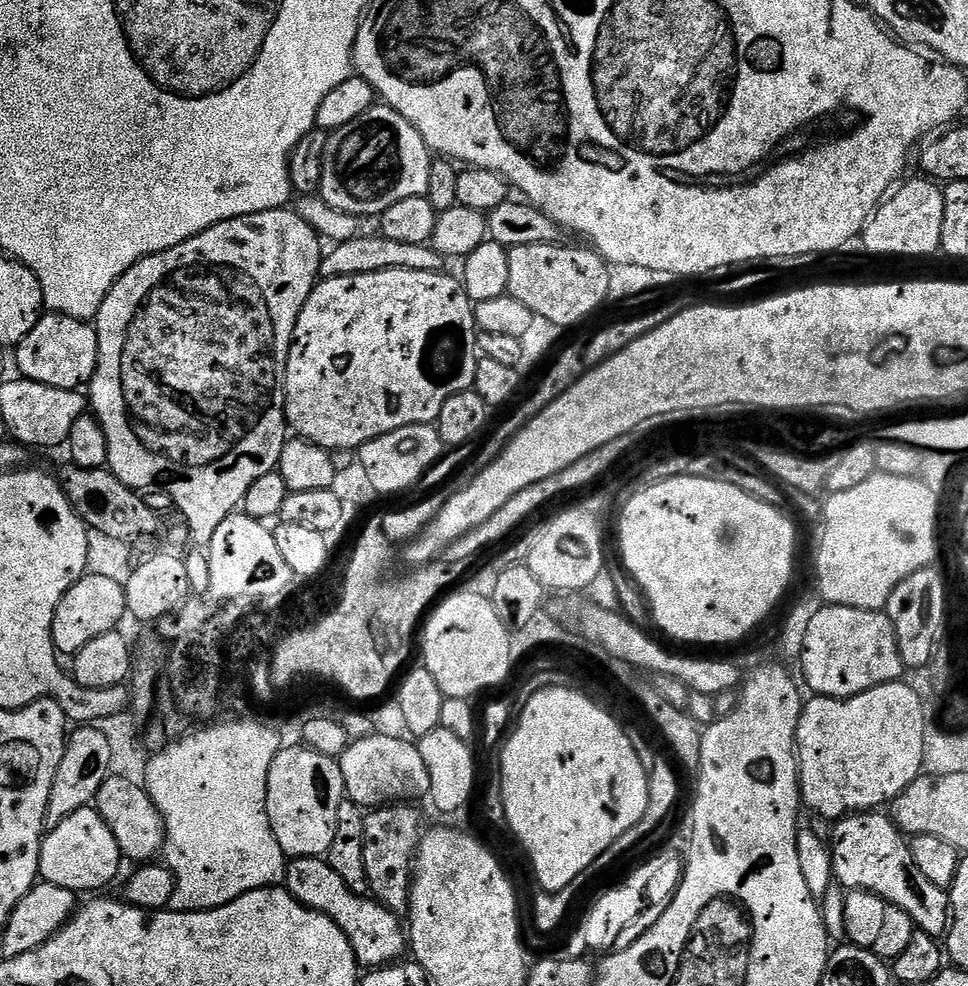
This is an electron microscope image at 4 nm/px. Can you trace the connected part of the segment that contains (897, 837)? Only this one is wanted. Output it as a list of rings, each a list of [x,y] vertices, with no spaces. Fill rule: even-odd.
[[[880,810],[858,812],[835,821],[831,828],[832,875],[837,885],[845,884],[848,890],[872,892],[898,906],[925,937],[940,938],[947,933],[950,927],[949,893],[934,886],[934,882],[918,870],[909,841],[896,827],[891,815]]]

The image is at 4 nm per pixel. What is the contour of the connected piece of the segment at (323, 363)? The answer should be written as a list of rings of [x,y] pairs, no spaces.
[[[378,270],[370,274],[354,274],[353,276],[343,276],[342,278],[330,278],[329,280],[321,279],[316,287],[312,289],[310,298],[306,302],[306,306],[302,310],[302,314],[296,323],[296,329],[292,335],[292,345],[290,346],[290,354],[286,362],[286,370],[284,371],[284,415],[288,418],[288,427],[301,440],[308,440],[311,444],[316,444],[319,448],[326,448],[333,453],[348,452],[351,450],[359,450],[363,444],[376,440],[379,436],[390,434],[394,430],[398,430],[402,426],[414,426],[415,424],[432,424],[439,421],[442,406],[446,406],[446,398],[450,398],[459,392],[467,392],[475,385],[476,382],[476,362],[478,359],[478,329],[476,327],[476,313],[472,299],[466,294],[463,283],[459,279],[456,280],[452,276],[447,276],[447,271],[439,272],[423,272],[422,270],[406,270],[391,272],[390,270]]]

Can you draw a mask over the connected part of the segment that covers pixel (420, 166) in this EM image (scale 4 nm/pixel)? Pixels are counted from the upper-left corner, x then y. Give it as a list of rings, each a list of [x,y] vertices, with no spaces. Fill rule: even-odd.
[[[373,106],[366,110],[366,114],[362,114],[362,118],[354,118],[350,126],[342,126],[327,137],[320,166],[319,195],[330,206],[351,216],[379,217],[380,213],[390,210],[394,202],[402,202],[402,198],[429,195],[428,156],[428,143],[410,122],[406,122],[406,118],[402,118],[402,114],[387,106]]]

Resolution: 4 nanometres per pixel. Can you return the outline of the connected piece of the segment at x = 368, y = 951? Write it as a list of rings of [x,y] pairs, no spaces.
[[[319,856],[295,857],[288,865],[286,887],[296,901],[310,910],[326,914],[326,918],[334,921],[338,930],[346,934],[361,969],[386,968],[405,959],[410,948],[405,921],[386,910],[386,906],[382,906],[371,895],[350,890],[350,886],[346,886],[346,882],[334,874],[327,859]]]

